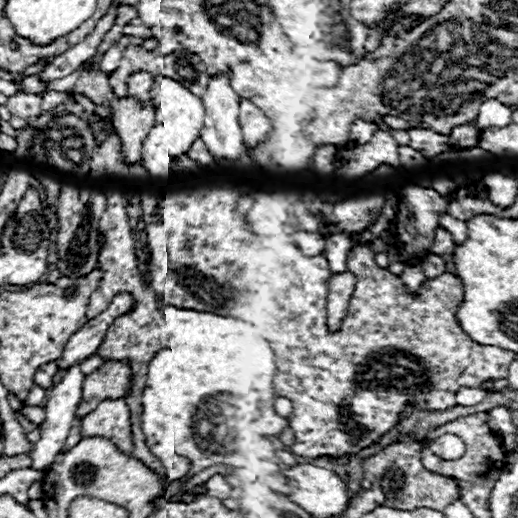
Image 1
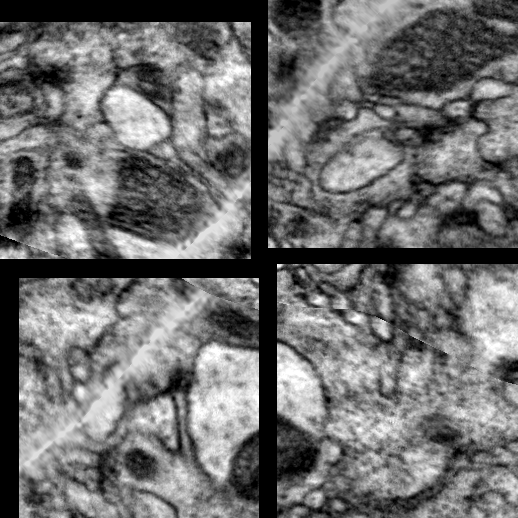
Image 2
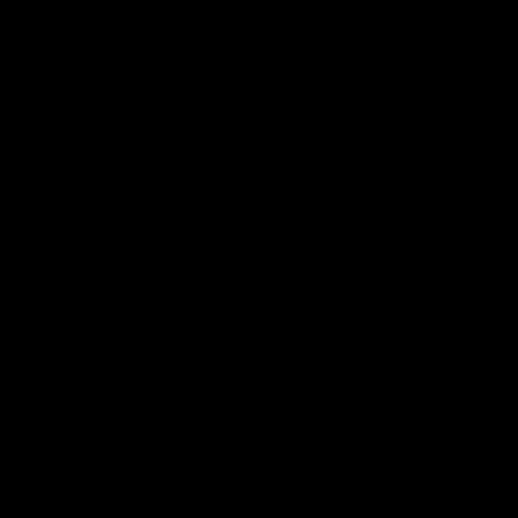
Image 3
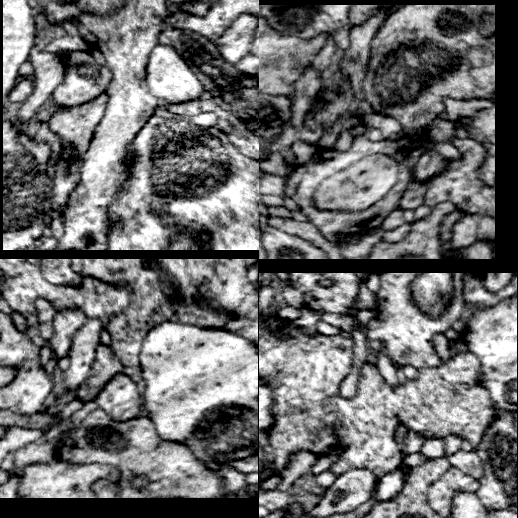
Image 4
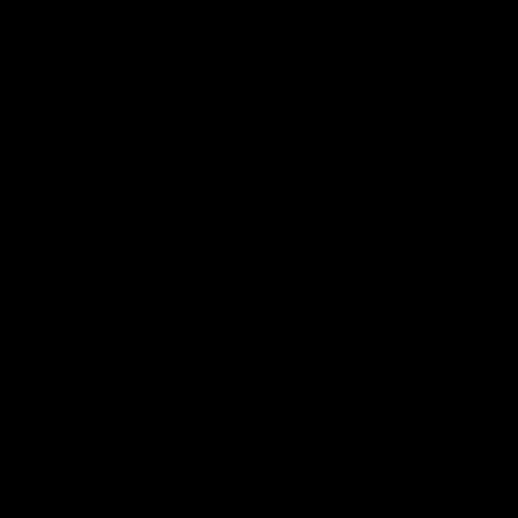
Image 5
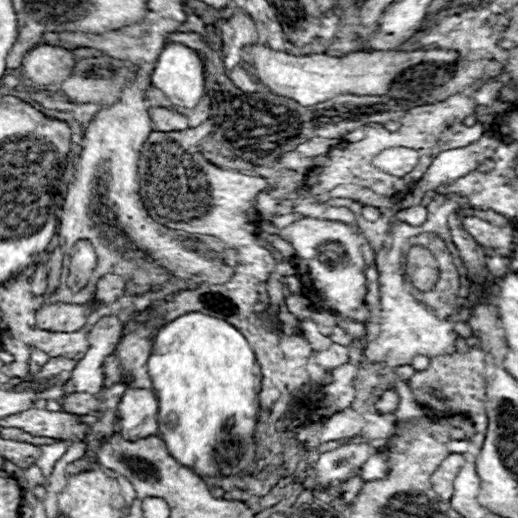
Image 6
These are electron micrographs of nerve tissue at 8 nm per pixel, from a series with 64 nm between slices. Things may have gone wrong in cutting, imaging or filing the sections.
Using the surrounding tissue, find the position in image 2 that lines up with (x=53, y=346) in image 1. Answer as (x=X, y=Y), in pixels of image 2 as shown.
(x=87, y=339)

